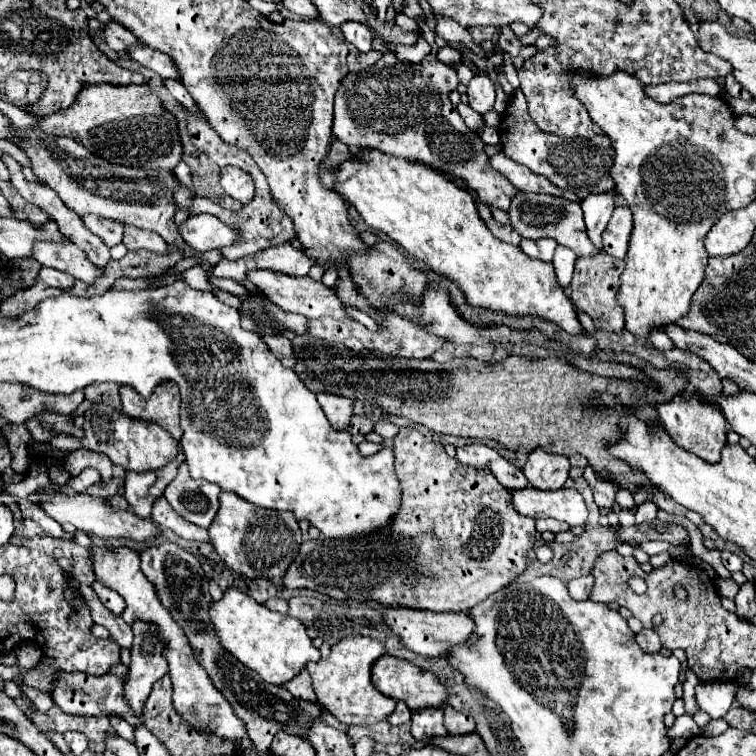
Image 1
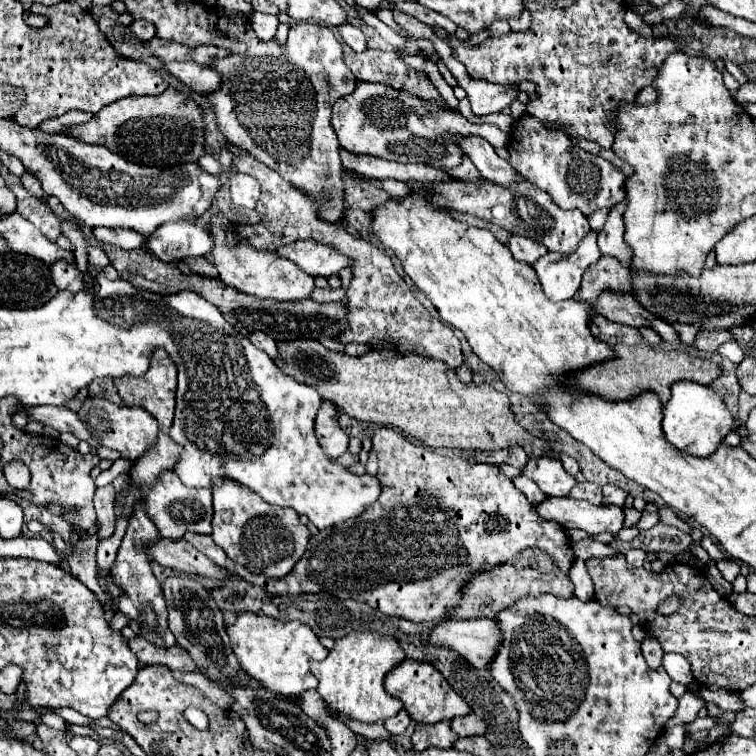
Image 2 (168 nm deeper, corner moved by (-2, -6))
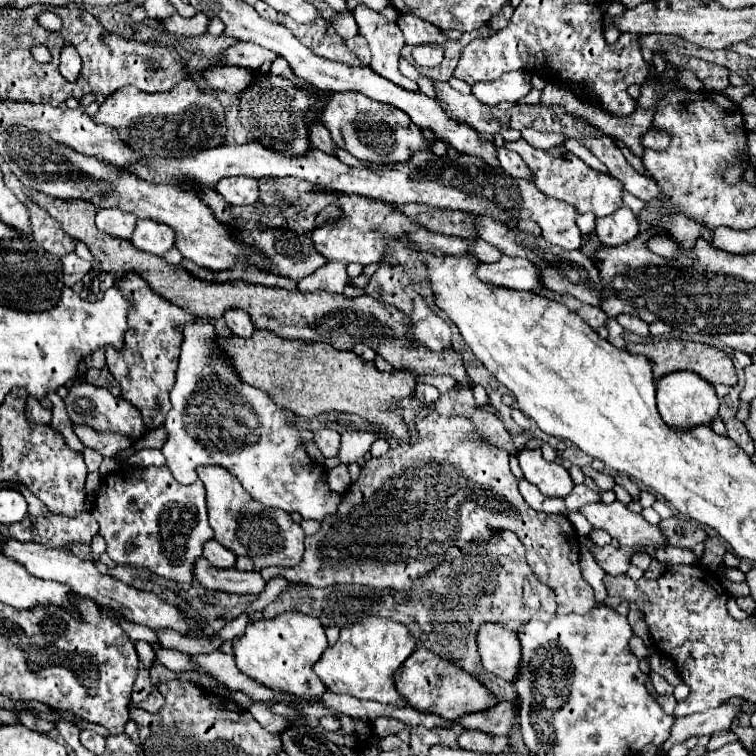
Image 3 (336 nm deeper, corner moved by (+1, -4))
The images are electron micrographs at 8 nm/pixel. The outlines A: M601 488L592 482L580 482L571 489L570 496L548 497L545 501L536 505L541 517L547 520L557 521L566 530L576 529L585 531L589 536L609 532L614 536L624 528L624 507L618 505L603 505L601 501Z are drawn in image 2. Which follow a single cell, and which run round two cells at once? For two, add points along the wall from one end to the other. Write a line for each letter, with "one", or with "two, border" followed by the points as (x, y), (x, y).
A: two, border (570, 496), (588, 500), (593, 504), (601, 504)

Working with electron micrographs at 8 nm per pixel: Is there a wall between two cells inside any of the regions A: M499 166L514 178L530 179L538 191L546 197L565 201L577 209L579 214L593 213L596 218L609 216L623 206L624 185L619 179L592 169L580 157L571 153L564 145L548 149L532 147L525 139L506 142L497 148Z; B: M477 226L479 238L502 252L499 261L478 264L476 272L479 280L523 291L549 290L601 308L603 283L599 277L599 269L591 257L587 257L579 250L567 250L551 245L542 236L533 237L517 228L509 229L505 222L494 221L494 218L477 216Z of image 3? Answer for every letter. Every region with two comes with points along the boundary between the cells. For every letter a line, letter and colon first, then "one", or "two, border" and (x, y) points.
A: two, border (505, 147), (510, 148), (520, 157), (529, 171), (530, 178)
B: two, border (502, 254), (516, 257), (522, 256), (528, 259), (538, 269), (539, 278), (545, 289)

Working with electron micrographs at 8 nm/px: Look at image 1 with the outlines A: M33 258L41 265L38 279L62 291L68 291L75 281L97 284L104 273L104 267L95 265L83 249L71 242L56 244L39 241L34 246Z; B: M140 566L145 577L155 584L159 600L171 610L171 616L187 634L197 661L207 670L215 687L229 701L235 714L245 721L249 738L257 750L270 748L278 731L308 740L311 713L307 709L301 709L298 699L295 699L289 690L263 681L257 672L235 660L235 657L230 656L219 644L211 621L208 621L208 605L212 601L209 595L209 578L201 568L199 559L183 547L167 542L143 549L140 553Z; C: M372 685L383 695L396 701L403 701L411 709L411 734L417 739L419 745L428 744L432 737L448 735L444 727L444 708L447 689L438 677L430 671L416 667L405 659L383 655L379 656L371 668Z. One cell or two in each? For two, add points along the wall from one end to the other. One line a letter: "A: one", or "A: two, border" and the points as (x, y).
A: two, border (41, 266), (51, 266), (70, 274), (76, 280)
B: one
C: two, border (442, 707), (426, 706), (411, 711)

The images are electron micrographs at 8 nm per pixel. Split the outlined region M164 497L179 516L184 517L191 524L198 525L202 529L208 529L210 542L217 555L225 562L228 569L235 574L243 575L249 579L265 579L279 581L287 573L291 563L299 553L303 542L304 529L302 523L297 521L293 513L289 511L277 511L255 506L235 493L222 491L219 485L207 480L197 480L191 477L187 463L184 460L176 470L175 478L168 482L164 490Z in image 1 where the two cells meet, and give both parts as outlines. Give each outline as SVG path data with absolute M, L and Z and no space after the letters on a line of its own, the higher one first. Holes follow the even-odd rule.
M184 460L176 470L175 478L168 482L164 497L179 516L202 529L208 529L220 507L219 485L191 477Z
M222 491L220 507L209 527L210 542L217 555L235 574L249 579L279 581L287 573L299 553L304 529L289 511L277 511L255 506L235 493Z

